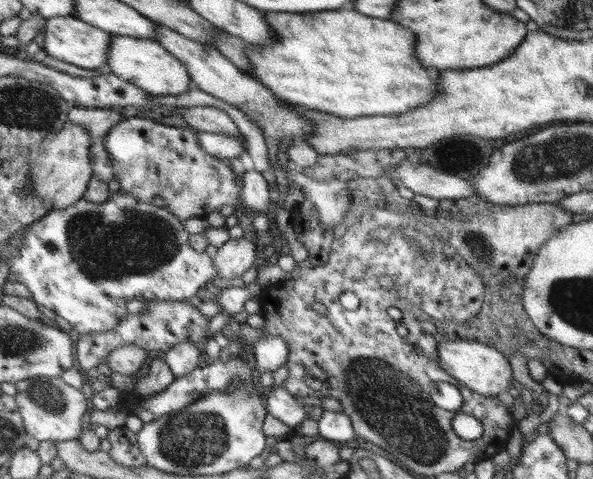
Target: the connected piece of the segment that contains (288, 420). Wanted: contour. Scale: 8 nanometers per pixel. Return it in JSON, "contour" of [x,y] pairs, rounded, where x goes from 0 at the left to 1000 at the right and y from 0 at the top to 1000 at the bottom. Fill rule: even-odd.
{"contour":[[[474,804],[460,806],[449,829],[452,866],[465,871],[489,891],[506,887],[518,875],[518,850],[509,846],[497,827],[486,820]]]}

